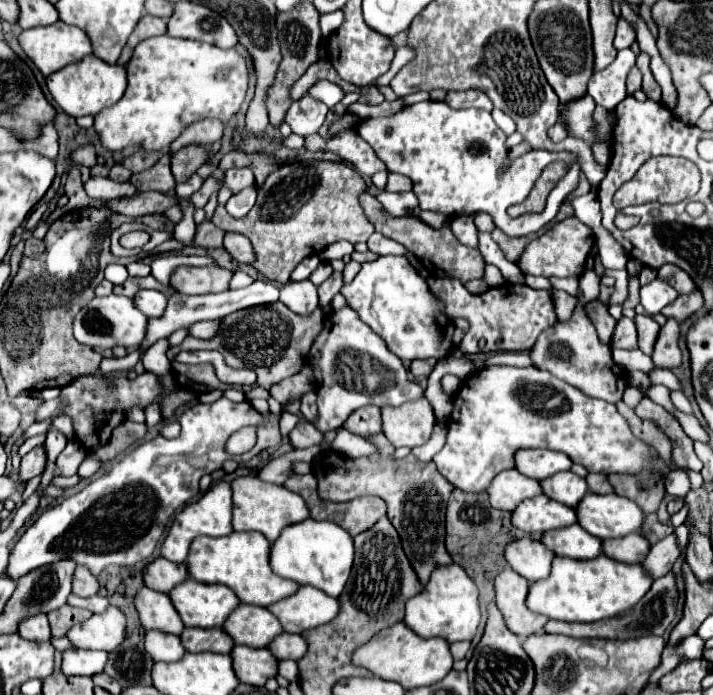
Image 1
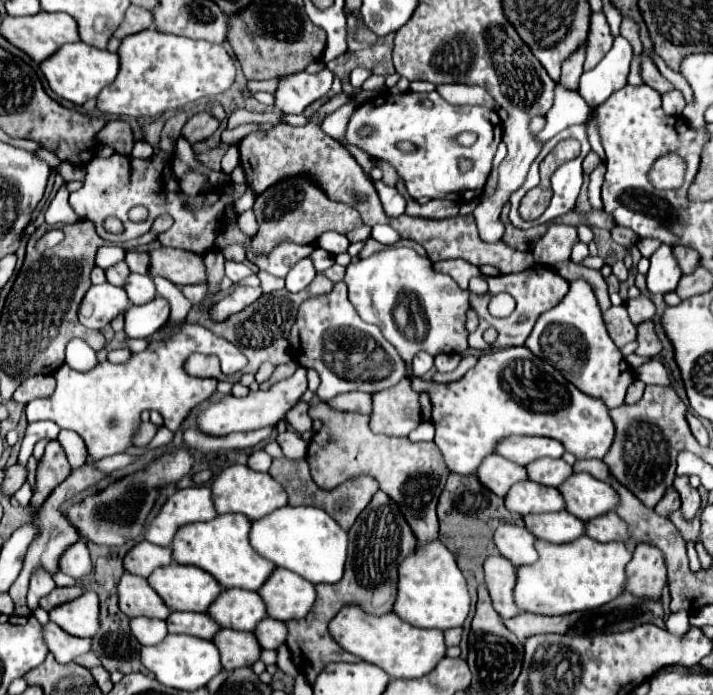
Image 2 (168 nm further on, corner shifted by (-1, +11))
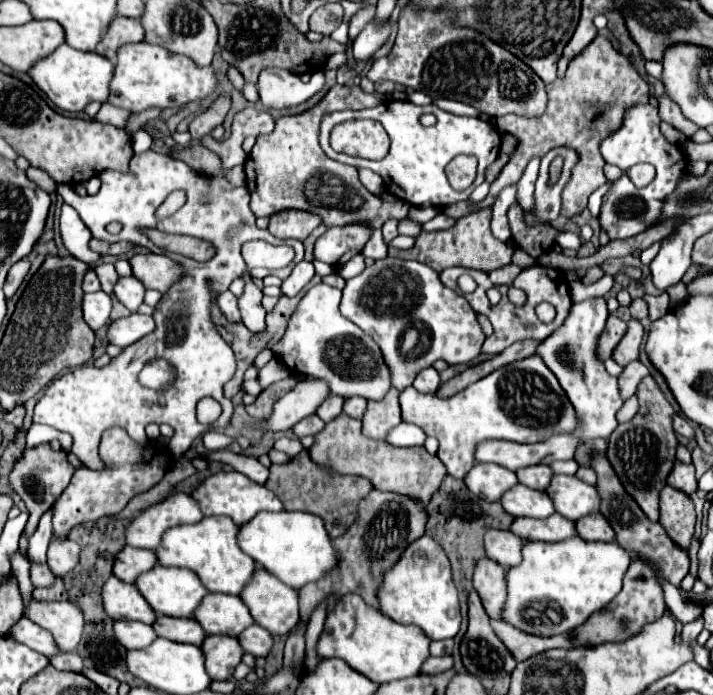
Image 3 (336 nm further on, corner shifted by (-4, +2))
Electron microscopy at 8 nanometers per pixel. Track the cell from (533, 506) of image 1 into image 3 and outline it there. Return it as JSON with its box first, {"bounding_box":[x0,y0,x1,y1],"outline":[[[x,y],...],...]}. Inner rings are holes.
{"bounding_box":[500,484,554,518],"outline":[[[524,484],[512,486],[512,490],[506,490],[500,498],[502,508],[516,516],[532,516],[532,518],[548,518],[554,514],[552,500],[542,490],[532,490]]]}

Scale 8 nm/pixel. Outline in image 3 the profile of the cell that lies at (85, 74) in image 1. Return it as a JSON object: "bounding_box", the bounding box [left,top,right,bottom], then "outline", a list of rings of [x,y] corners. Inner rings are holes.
{"bounding_box":[28,44,114,112],"outline":[[[64,44],[56,48],[52,54],[40,58],[32,66],[32,70],[28,70],[28,76],[58,108],[68,112],[80,112],[92,100],[98,100],[98,102],[108,100],[108,94],[110,94],[108,84],[112,80],[112,72],[114,72],[114,64],[108,58],[96,52],[74,50]]]}

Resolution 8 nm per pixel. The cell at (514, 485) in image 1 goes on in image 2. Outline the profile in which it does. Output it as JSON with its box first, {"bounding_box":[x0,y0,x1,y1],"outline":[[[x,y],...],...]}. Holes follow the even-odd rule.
{"bounding_box":[477,455,529,497],"outline":[[[499,455],[485,457],[481,463],[481,469],[477,469],[477,477],[487,489],[497,493],[499,497],[505,497],[511,485],[529,479],[525,467],[511,463],[509,459],[499,457]]]}

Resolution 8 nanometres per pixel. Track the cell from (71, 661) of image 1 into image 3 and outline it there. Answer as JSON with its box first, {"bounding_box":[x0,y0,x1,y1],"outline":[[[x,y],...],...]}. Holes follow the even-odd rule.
{"bounding_box":[6,618,60,656],"outline":[[[20,618],[20,620],[8,630],[6,636],[12,638],[12,640],[16,640],[16,642],[20,642],[20,644],[24,644],[24,646],[28,646],[28,648],[32,648],[32,650],[36,650],[36,652],[40,652],[40,654],[46,654],[46,656],[60,654],[60,652],[56,650],[56,644],[52,642],[52,636],[46,634],[44,628],[36,626],[36,624],[34,624],[32,620],[28,620],[28,618]]]}

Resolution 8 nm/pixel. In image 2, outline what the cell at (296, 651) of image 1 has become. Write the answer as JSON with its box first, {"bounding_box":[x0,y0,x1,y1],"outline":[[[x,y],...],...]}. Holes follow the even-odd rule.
{"bounding_box":[253,617,289,649],"outline":[[[267,617],[261,625],[257,625],[257,633],[253,633],[259,641],[259,645],[263,649],[277,649],[285,643],[289,631],[287,631],[287,625],[273,619],[273,617]]]}

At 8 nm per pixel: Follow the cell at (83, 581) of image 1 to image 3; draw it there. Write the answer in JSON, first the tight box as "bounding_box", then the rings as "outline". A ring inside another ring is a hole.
{"bounding_box":[46,536,80,576],"outline":[[[54,536],[50,540],[50,546],[48,546],[46,564],[50,566],[52,574],[64,576],[78,566],[78,554],[80,554],[80,546],[76,542],[72,542],[68,538],[60,540],[60,538]]]}

